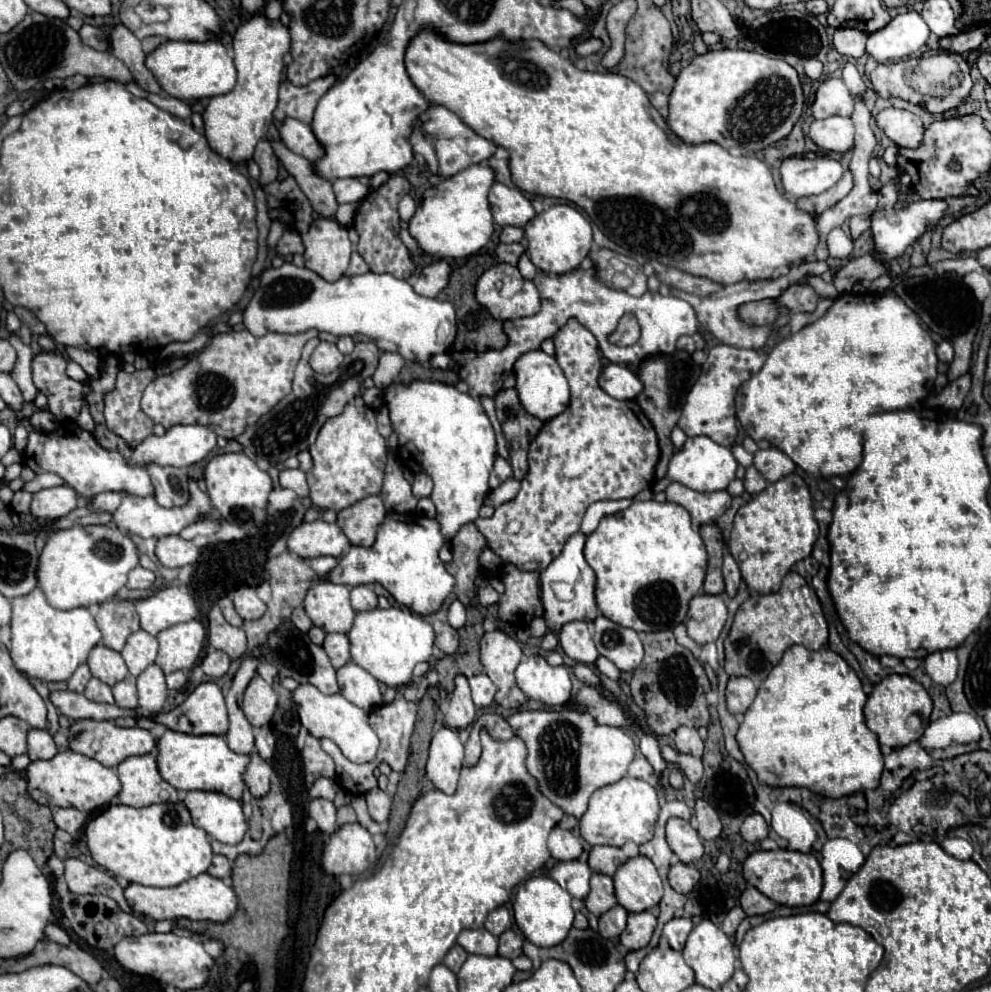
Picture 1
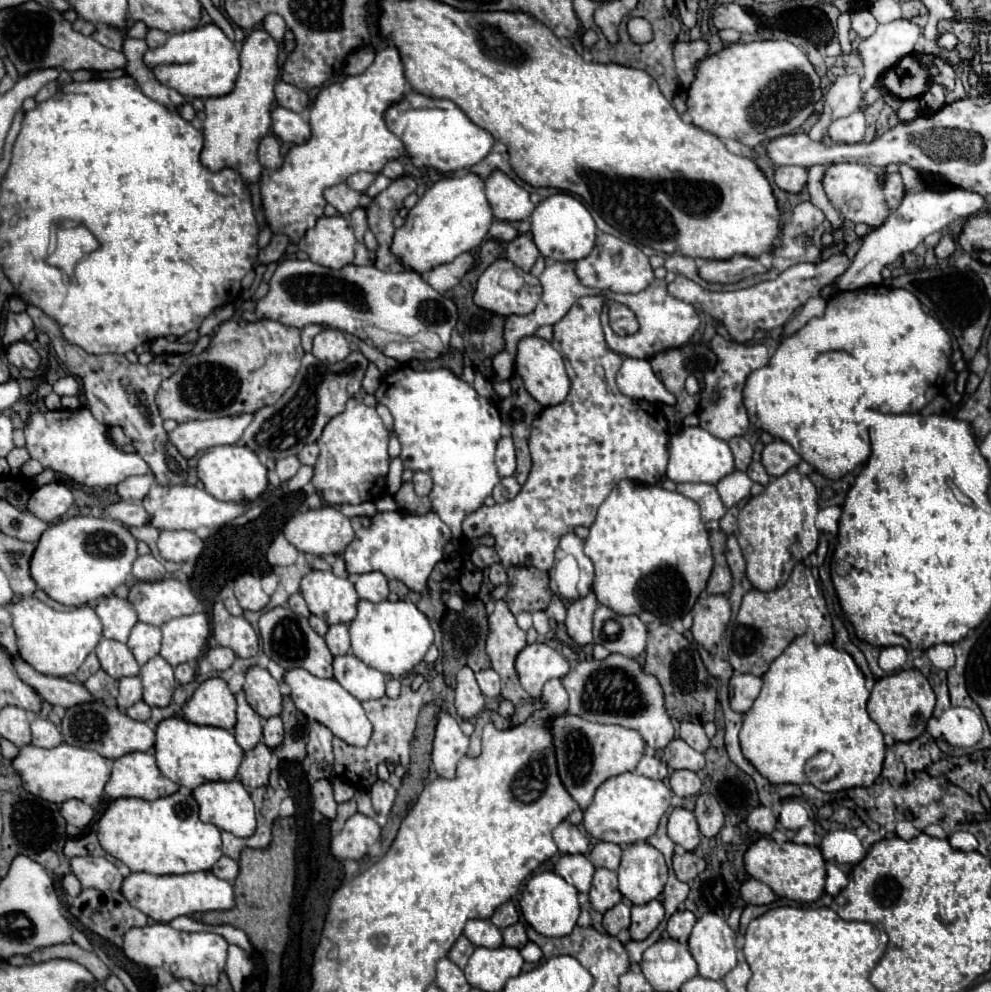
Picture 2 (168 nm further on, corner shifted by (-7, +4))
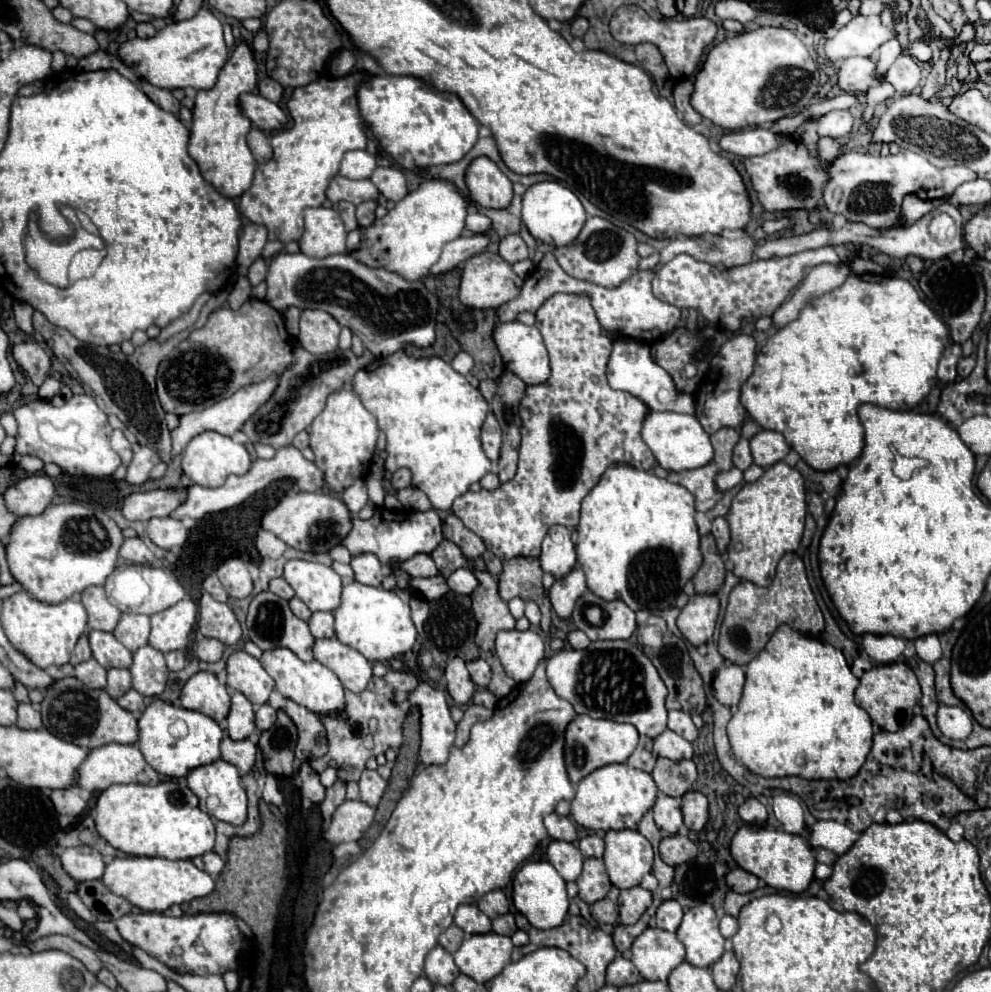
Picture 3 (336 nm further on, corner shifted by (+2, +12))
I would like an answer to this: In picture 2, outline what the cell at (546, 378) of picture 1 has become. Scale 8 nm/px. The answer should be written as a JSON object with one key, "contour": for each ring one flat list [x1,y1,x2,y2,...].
{"contour":[[525,336,517,344,517,358,515,358,515,370,523,378,523,384,527,392,541,404,541,406,551,406,559,404,565,400,569,392,569,376,565,372,565,364,561,354,543,338,539,336]]}

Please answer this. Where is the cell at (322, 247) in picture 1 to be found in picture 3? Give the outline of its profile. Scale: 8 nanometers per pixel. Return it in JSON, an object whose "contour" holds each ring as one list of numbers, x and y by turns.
{"contour":[[306,208,304,234,298,240,300,252,310,258,326,258,346,252,346,230,342,218,332,208]]}

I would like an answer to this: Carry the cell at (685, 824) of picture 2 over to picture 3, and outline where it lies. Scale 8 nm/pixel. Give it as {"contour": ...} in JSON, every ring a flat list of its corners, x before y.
{"contour":[[658,794,656,804,654,804,654,820,656,826,668,834,678,834,682,828,682,810,680,810,682,800,680,798,672,798,666,794]]}

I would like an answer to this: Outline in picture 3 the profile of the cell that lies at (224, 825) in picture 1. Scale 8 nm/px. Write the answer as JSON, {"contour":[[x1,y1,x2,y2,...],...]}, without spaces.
{"contour":[[216,760,206,766,198,766,196,770,190,772,188,776,188,788,198,796,202,812,210,814,216,820,240,826,246,822,246,792,240,784,240,774,238,768,224,760]]}

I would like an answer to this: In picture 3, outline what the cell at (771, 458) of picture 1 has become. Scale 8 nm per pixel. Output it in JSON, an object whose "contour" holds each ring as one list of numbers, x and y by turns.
{"contour":[[760,430,750,440,750,450,752,450,754,462,758,466,766,468,766,466,772,466,772,464,780,462,790,452,790,446,786,444,786,440,784,440,784,436,780,432]]}

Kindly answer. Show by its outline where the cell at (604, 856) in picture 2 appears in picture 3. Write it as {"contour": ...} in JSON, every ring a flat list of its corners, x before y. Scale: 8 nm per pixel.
{"contour":[[590,834,590,836,580,840,578,848,580,848,584,858,592,858,592,856,602,858,602,854,604,854,604,838,600,834]]}

